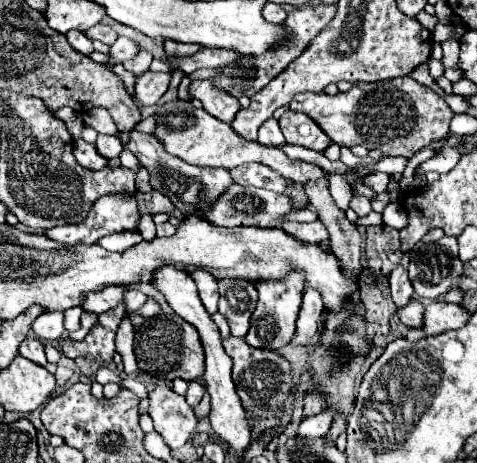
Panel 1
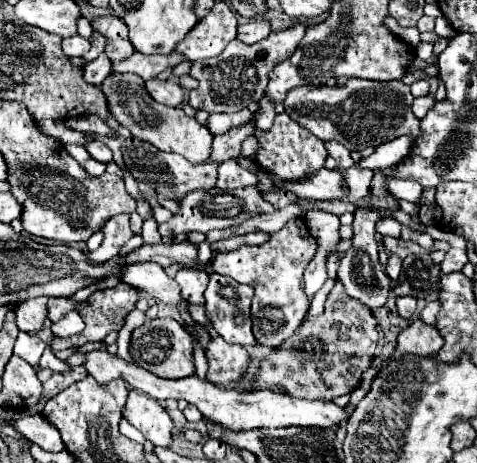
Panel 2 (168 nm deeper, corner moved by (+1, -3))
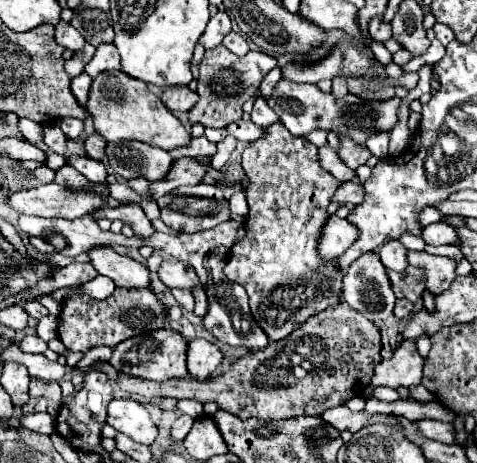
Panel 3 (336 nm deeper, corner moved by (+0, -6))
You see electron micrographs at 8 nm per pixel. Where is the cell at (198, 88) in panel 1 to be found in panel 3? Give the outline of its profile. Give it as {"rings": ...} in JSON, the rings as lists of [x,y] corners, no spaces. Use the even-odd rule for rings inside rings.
{"rings":[[[239,120],[239,122],[231,122],[231,126],[227,126],[227,132],[229,132],[229,136],[237,138],[239,142],[253,142],[261,136],[263,130],[253,122]]]}

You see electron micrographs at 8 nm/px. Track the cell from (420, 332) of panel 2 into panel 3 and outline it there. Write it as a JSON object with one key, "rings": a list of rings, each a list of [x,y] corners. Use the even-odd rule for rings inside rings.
{"rings":[[[401,342],[389,360],[375,366],[373,386],[415,386],[421,384],[425,358],[417,352],[417,342]]]}

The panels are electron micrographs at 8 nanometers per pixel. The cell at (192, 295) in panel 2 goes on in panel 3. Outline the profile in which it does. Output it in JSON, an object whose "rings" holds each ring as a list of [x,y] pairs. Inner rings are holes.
{"rings":[[[161,262],[159,268],[159,278],[169,286],[169,288],[183,288],[193,292],[193,288],[203,288],[197,272],[185,264],[185,262]]]}

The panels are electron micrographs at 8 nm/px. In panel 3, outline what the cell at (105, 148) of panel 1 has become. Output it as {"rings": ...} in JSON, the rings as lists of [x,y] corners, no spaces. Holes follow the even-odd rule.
{"rings":[[[91,134],[91,136],[87,136],[85,138],[85,152],[87,152],[87,156],[89,158],[93,158],[93,160],[103,160],[103,156],[105,156],[105,138],[101,136],[101,134]]]}

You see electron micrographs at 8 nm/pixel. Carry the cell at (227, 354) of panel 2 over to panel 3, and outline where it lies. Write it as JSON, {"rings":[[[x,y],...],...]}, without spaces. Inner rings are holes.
{"rings":[[[195,338],[189,342],[187,368],[193,378],[201,382],[211,378],[213,372],[221,366],[221,362],[223,362],[223,352],[213,342],[203,338]]]}

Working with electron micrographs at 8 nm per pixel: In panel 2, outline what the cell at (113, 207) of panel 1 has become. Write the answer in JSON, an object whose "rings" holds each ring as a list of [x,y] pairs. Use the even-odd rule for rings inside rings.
{"rings":[[[114,215],[104,227],[104,241],[96,251],[88,253],[88,259],[92,263],[104,263],[108,259],[114,259],[122,245],[134,235],[128,227],[128,215]]]}

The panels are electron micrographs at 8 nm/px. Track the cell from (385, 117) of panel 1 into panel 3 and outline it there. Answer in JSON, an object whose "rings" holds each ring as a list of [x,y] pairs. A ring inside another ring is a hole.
{"rings":[[[281,80],[273,88],[273,96],[269,106],[279,114],[279,120],[287,126],[293,136],[305,136],[313,130],[335,132],[337,136],[347,134],[353,142],[365,140],[377,132],[391,132],[397,120],[397,112],[401,106],[401,98],[393,96],[389,100],[365,100],[357,94],[345,94],[343,98],[335,98],[331,92],[321,92],[315,84],[297,84]]]}

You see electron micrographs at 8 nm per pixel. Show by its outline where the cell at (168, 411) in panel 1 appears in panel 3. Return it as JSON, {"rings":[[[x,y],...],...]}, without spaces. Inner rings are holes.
{"rings":[[[117,398],[109,404],[107,422],[139,444],[151,446],[157,438],[157,426],[147,408],[135,398]]]}

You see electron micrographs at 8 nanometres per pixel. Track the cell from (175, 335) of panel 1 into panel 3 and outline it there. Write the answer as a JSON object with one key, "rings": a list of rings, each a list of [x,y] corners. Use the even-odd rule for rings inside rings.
{"rings":[[[159,328],[151,334],[139,334],[135,338],[129,338],[127,342],[121,342],[113,348],[113,356],[109,364],[129,376],[139,376],[153,382],[165,382],[171,378],[183,378],[187,374],[187,340],[171,328]]]}

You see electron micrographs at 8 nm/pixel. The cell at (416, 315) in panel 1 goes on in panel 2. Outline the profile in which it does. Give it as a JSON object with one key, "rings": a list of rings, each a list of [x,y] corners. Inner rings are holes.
{"rings":[[[398,297],[396,305],[398,305],[398,313],[404,319],[410,319],[412,313],[414,313],[414,309],[416,309],[416,299],[414,297]]]}

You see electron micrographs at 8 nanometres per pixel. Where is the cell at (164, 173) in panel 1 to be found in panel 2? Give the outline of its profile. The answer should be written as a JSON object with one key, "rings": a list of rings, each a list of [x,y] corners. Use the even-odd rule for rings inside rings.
{"rings":[[[128,137],[122,143],[122,159],[124,159],[124,165],[130,169],[130,173],[134,175],[134,179],[138,183],[146,183],[148,187],[156,189],[158,193],[162,193],[162,195],[166,195],[170,199],[180,199],[188,191],[196,191],[196,189],[208,191],[208,189],[212,189],[216,185],[216,163],[190,165],[182,155],[164,153],[160,149],[156,151],[156,147],[152,147],[146,141],[140,141],[136,137]]]}

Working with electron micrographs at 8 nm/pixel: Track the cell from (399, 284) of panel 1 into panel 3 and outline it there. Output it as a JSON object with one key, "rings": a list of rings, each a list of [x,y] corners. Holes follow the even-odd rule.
{"rings":[[[399,240],[385,242],[379,250],[379,258],[387,270],[403,272],[407,268],[407,248]]]}

